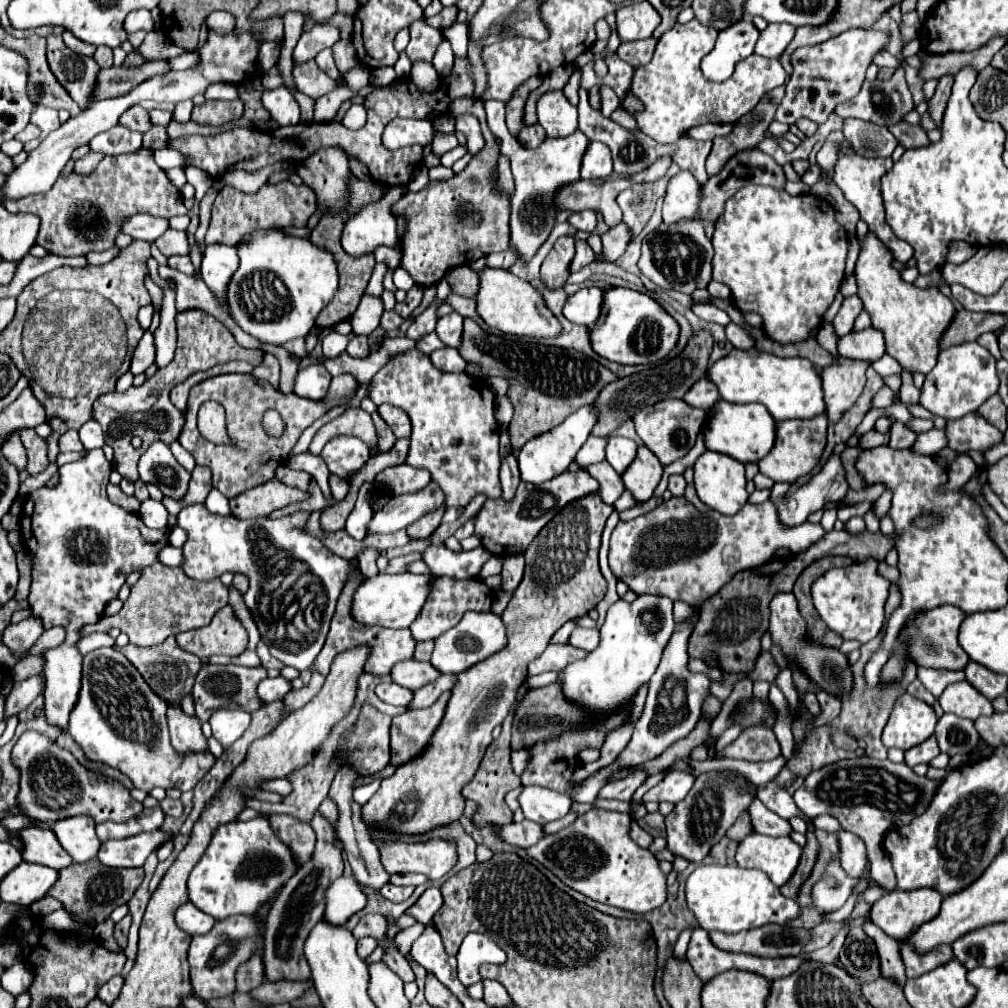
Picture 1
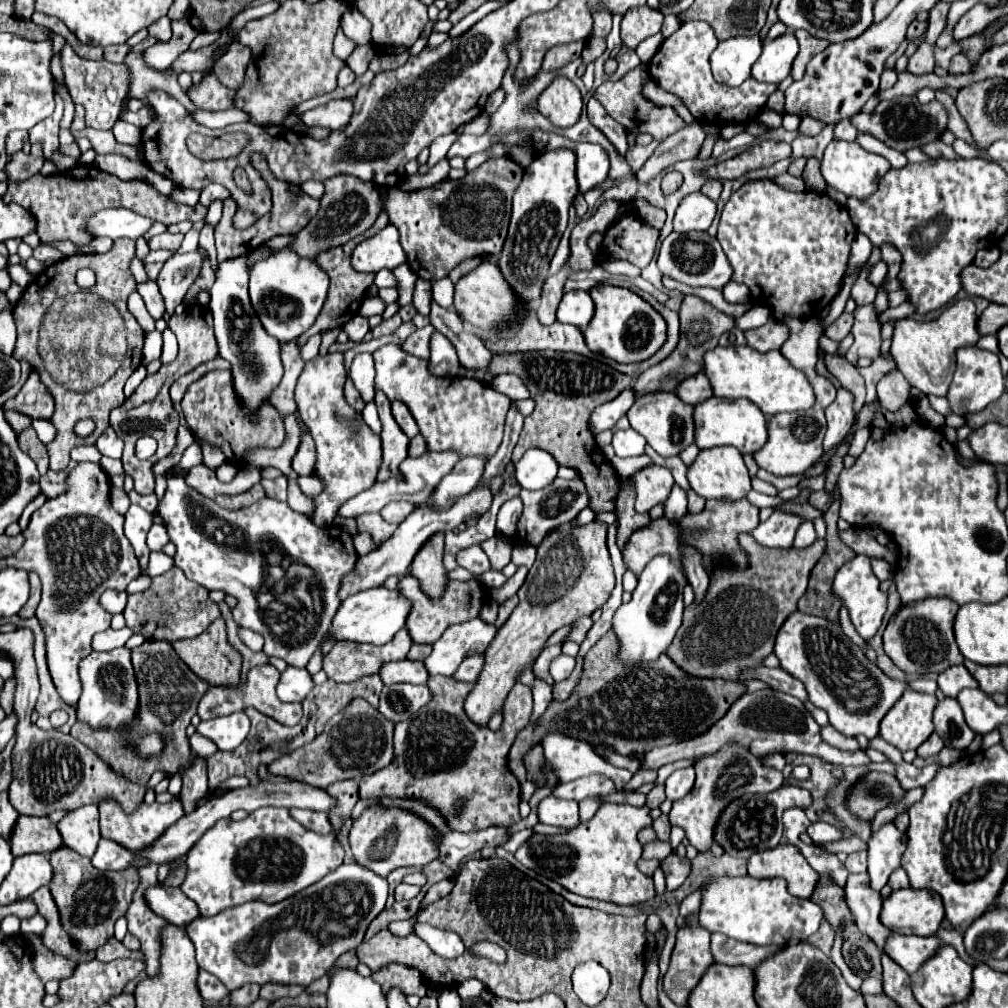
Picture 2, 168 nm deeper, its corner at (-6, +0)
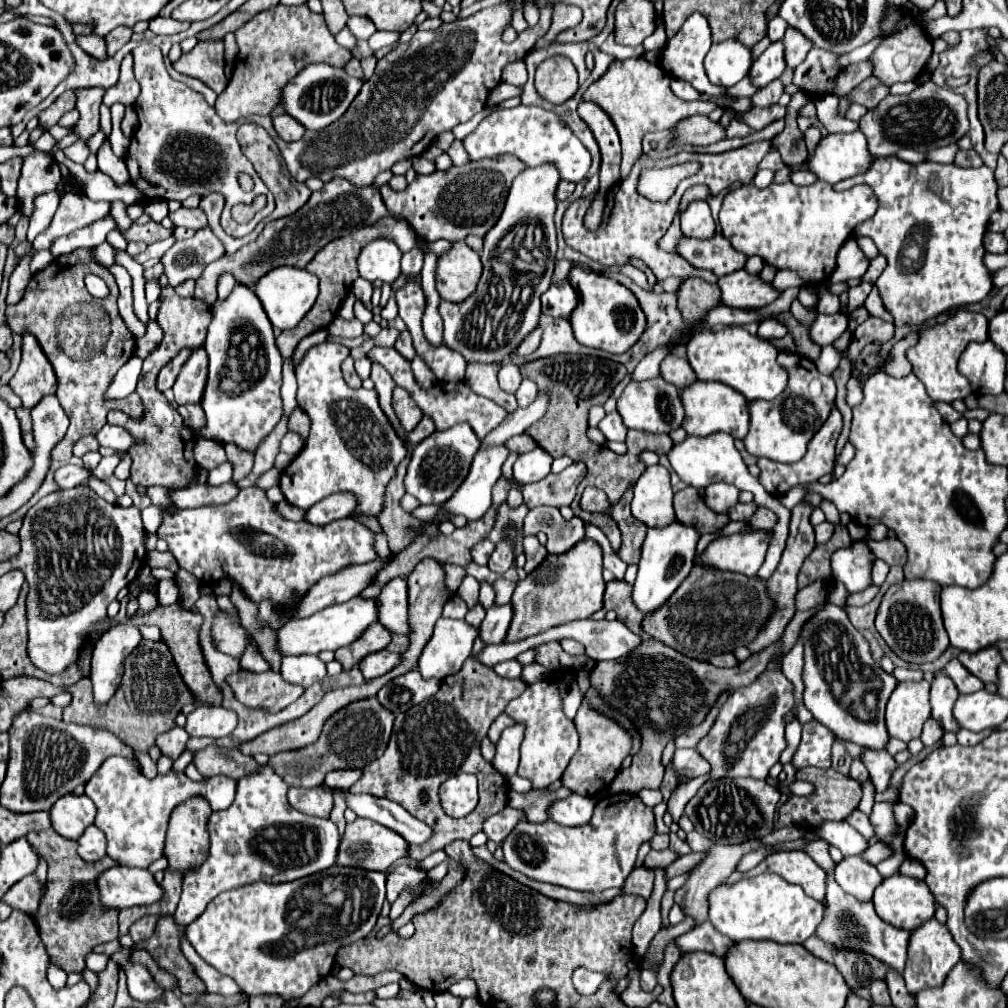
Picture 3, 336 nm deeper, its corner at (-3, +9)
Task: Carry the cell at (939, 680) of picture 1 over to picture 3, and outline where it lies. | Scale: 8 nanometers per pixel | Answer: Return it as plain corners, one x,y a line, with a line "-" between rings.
956,658
950,660
946,664
946,668
942,668
942,672
948,672
948,676
952,676
960,694
972,694
972,692
978,692
984,688
984,684
976,676
972,676

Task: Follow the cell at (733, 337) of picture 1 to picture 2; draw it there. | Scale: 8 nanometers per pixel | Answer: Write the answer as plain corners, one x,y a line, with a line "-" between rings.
769,321
763,327
745,331
747,345
761,353
767,353
771,349
781,349
787,337
789,337
789,331
783,325
779,325
779,321

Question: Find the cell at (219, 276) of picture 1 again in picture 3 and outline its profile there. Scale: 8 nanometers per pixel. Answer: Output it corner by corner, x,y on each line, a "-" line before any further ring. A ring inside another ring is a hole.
238,284
228,300
216,302
212,310
214,318
204,342
210,360
208,378
200,400
206,426
200,430
200,436
218,444
236,444
244,452
256,452
282,418
282,356
274,344
272,324
250,288
-
242,334
254,334
254,342
242,346
236,340

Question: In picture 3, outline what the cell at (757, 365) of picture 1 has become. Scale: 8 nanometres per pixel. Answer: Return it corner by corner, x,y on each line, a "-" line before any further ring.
728,326
720,332
704,330
692,336
686,346
688,362
696,372
698,380
722,382
736,392
740,392
746,400
774,400
788,382
788,376
780,364
776,364
778,350
758,336
752,336
740,326

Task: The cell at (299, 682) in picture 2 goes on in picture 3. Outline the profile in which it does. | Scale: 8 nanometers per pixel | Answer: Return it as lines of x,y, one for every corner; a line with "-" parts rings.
286,656
282,660
280,674
290,684
308,688
316,680
326,678
326,662
322,662
318,656

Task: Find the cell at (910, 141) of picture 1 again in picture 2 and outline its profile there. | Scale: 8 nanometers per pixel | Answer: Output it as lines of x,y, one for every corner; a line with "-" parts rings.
931,141
931,143
927,143
927,145
923,145
921,147
923,149
923,153
927,153
929,157
959,157
955,151
953,151
953,147
949,147
949,145
945,145
943,141

